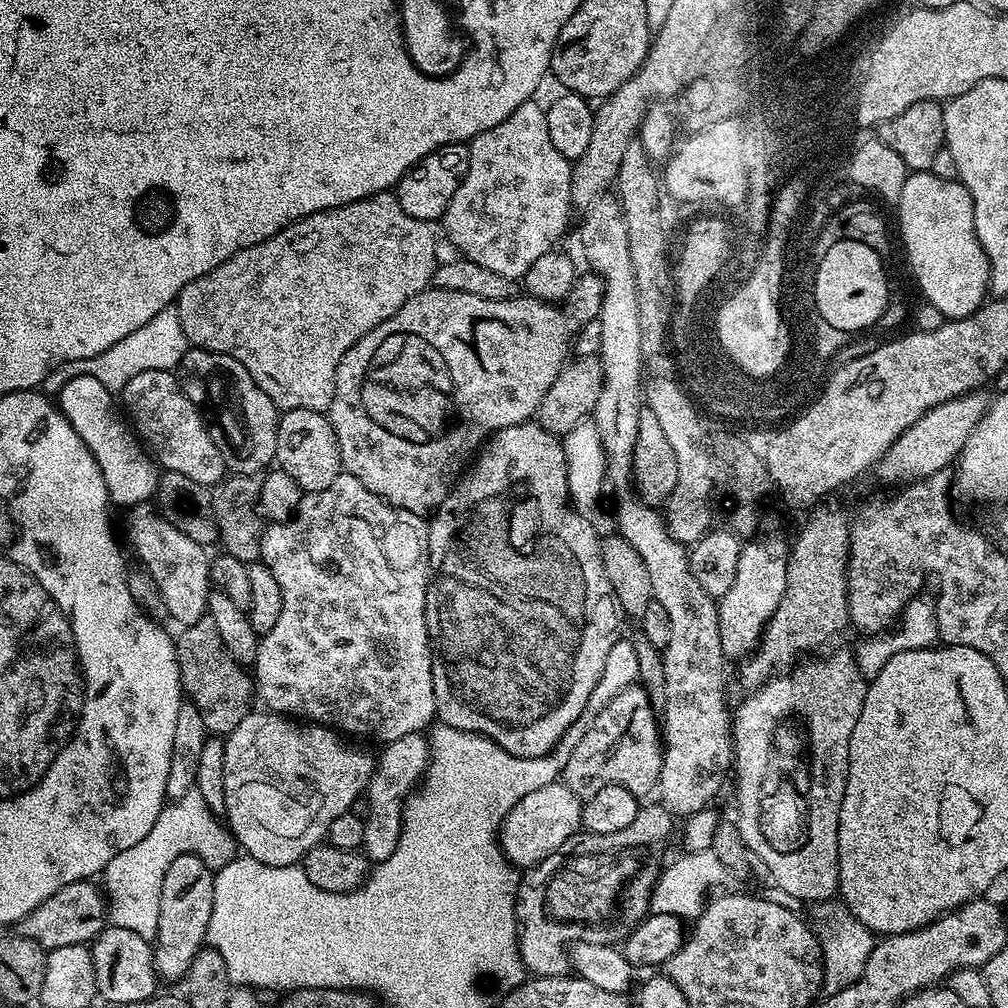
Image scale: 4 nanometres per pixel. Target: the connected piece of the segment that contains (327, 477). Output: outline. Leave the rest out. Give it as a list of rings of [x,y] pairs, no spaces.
[[[290,408],[279,413],[278,442],[275,463],[279,471],[290,474],[298,482],[301,493],[326,490],[334,478],[342,475],[338,438],[327,415],[314,410]]]

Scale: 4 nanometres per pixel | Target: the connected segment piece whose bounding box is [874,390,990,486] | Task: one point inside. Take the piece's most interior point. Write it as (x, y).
(938, 437)

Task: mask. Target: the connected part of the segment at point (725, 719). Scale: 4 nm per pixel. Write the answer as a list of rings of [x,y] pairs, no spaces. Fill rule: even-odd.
[[[601,194],[599,198],[586,209],[586,211],[583,213],[583,216],[584,216],[584,221],[582,221],[580,224],[580,248],[582,251],[584,251],[585,262],[588,263],[585,265],[587,265],[587,267],[591,269],[591,271],[595,272],[597,276],[601,276],[601,278],[604,279],[604,297],[602,298],[602,306],[600,307],[600,315],[598,317],[598,319],[600,320],[602,324],[602,340],[601,340],[600,350],[598,353],[598,359],[600,361],[600,364],[604,367],[604,381],[602,382],[602,394],[598,394],[598,406],[592,411],[591,419],[594,421],[596,425],[596,429],[598,430],[598,434],[600,435],[600,441],[602,442],[602,446],[604,447],[604,462],[606,465],[607,483],[610,485],[611,491],[613,488],[613,490],[616,491],[618,495],[620,495],[620,497],[618,497],[616,500],[615,531],[619,533],[619,535],[623,536],[626,542],[630,542],[630,546],[634,546],[634,550],[638,550],[638,554],[642,554],[642,558],[646,562],[646,570],[650,574],[650,586],[652,587],[652,598],[654,600],[657,600],[658,602],[662,602],[662,606],[664,609],[666,609],[666,614],[670,618],[670,642],[662,649],[662,655],[663,655],[664,666],[665,666],[665,678],[666,678],[666,702],[662,711],[662,747],[664,749],[664,761],[662,762],[662,766],[660,767],[660,783],[658,785],[658,800],[659,800],[659,803],[663,804],[664,807],[667,808],[668,811],[672,813],[673,817],[680,818],[681,816],[681,818],[687,818],[689,816],[692,816],[698,810],[702,810],[703,808],[709,807],[709,805],[713,803],[712,799],[714,799],[715,796],[719,794],[720,787],[722,787],[724,784],[724,775],[727,774],[728,768],[730,772],[730,769],[733,767],[733,764],[734,764],[734,745],[732,743],[732,716],[730,715],[730,704],[728,708],[728,700],[726,697],[724,697],[724,664],[726,665],[726,657],[724,657],[724,655],[722,654],[722,638],[718,634],[718,610],[716,609],[717,601],[710,594],[706,594],[706,590],[702,590],[702,582],[698,582],[698,578],[694,578],[694,574],[690,570],[690,562],[688,561],[688,548],[685,547],[685,545],[680,544],[676,539],[674,539],[671,536],[671,534],[668,533],[668,525],[666,523],[665,517],[661,515],[661,513],[659,516],[659,514],[656,513],[654,509],[652,509],[655,507],[653,507],[653,505],[649,503],[647,499],[641,498],[639,495],[636,495],[636,494],[633,494],[633,496],[624,496],[627,494],[628,484],[630,488],[630,481],[632,480],[632,459],[634,458],[634,446],[638,442],[638,418],[640,417],[640,413],[642,411],[642,377],[645,375],[644,355],[646,355],[646,349],[644,348],[642,338],[640,337],[641,327],[638,324],[638,293],[637,293],[637,287],[635,286],[634,266],[631,265],[630,240],[628,240],[627,238],[626,218],[623,216],[623,207],[620,204],[617,197],[612,194]]]

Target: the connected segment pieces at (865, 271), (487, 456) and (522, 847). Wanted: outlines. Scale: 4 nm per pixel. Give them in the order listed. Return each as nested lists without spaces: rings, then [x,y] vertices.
[[[842,240],[836,249],[829,253],[828,260],[822,261],[820,267],[820,297],[814,305],[822,318],[830,326],[837,327],[849,334],[855,334],[859,328],[875,325],[888,304],[890,289],[888,290],[888,276],[884,273],[885,261],[860,241]]]
[[[538,422],[510,426],[495,433],[479,449],[470,467],[456,481],[451,494],[431,513],[427,526],[430,579],[424,599],[424,613],[426,626],[431,632],[434,702],[439,723],[490,738],[502,746],[502,750],[518,758],[546,755],[556,747],[566,730],[570,730],[572,723],[588,712],[590,694],[594,694],[594,686],[598,686],[598,678],[602,678],[602,670],[606,670],[610,646],[620,641],[620,627],[626,623],[624,612],[614,594],[614,586],[610,586],[610,578],[606,578],[606,570],[602,566],[600,540],[592,529],[595,528],[593,521],[580,515],[568,499],[568,467],[561,437],[550,434]]]
[[[563,782],[542,786],[526,794],[526,798],[522,798],[500,824],[498,839],[504,857],[517,870],[527,870],[541,864],[547,856],[554,854],[554,850],[558,850],[558,846],[562,846],[562,842],[566,842],[566,838],[581,831],[581,807],[580,797]]]

